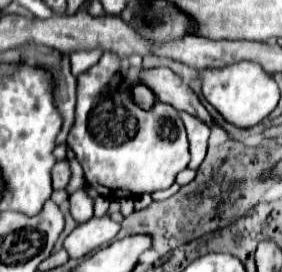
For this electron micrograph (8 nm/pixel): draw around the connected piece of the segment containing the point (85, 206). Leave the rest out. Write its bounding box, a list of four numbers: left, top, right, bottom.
[70,188,94,224]

